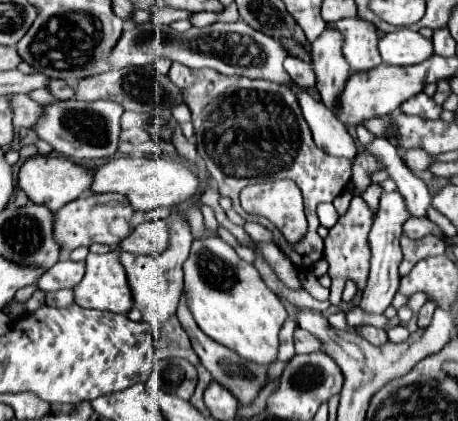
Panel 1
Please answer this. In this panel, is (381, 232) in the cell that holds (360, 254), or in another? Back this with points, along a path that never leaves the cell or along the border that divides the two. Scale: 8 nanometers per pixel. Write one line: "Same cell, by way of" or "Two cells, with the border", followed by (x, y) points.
Two cells, with the border (363, 290), (366, 286), (366, 283), (368, 282), (369, 262), (371, 259), (368, 235), (371, 231), (375, 216)

